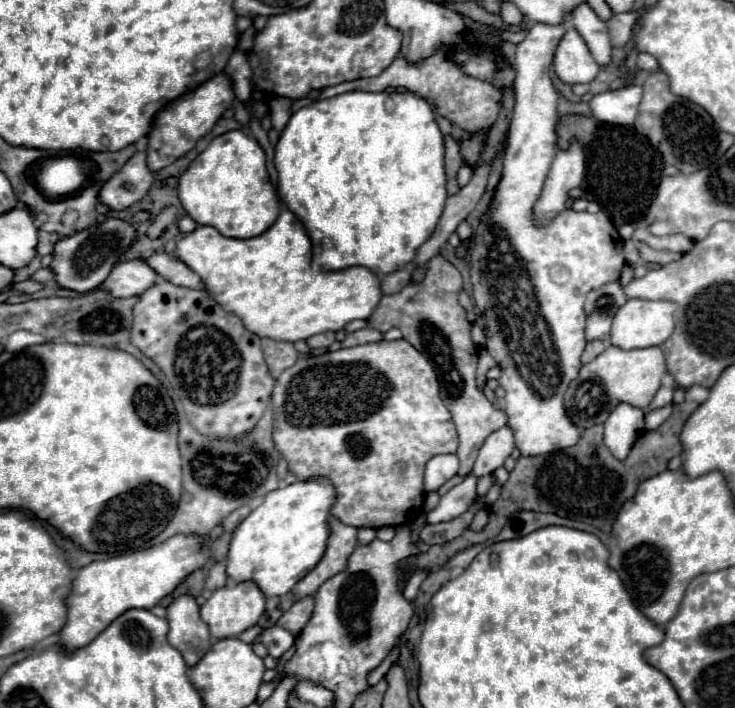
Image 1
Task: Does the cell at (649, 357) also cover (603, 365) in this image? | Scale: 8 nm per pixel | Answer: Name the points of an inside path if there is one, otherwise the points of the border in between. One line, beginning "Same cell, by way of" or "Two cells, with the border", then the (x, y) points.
Same cell, by way of (628, 370)

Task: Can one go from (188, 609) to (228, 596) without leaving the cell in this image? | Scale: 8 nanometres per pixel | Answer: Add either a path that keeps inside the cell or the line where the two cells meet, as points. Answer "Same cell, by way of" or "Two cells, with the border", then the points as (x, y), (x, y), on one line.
Two cells, with the border (201, 606), (199, 611), (200, 618), (207, 624), (211, 639), (214, 640)

